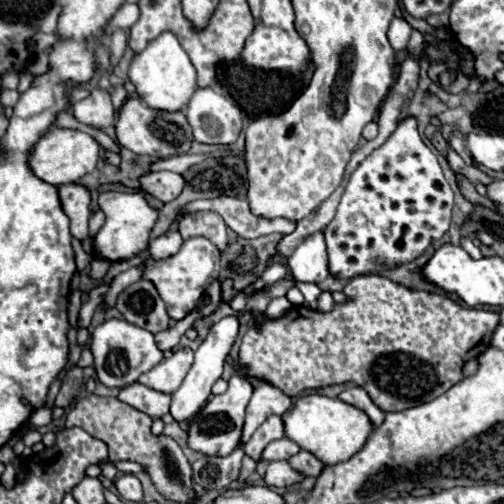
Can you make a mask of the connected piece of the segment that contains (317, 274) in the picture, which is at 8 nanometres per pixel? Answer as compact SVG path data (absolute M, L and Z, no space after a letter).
M324 232L306 236L288 258L288 266L298 282L320 282L328 276L328 254Z

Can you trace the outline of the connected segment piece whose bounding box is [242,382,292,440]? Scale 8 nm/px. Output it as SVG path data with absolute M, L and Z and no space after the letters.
M260 384L252 398L250 398L250 404L248 404L248 410L246 410L246 424L244 424L244 436L242 440L248 440L254 430L272 414L284 414L288 408L292 406L290 398L278 390L276 386L272 384Z

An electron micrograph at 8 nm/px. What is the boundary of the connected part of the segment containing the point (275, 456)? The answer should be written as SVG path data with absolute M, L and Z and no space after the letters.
M282 438L282 440L274 440L266 446L262 458L272 462L272 460L288 460L290 456L294 456L296 452L300 452L300 446L294 444L292 440L288 438Z

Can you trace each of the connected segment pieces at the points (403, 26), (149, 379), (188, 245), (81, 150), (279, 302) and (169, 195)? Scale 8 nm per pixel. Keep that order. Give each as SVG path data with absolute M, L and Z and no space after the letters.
M392 18L392 24L388 28L388 42L392 44L392 48L398 52L398 50L404 50L408 40L410 40L410 34L412 34L412 26L404 20L404 18Z
M180 348L170 358L164 358L150 372L142 374L138 378L138 382L152 388L152 390L172 394L182 384L182 380L186 376L186 372L190 370L192 362L194 362L194 352L190 348Z
M190 238L184 240L184 244L180 246L178 254L166 258L166 260L144 260L146 264L146 272L144 278L154 282L158 294L162 296L162 300L166 302L166 310L168 316L174 320L184 318L200 300L200 296L206 292L208 284L212 280L216 280L222 272L222 262L220 262L220 250L204 238Z
M52 128L40 142L34 146L30 154L30 168L38 178L42 178L48 184L60 186L68 182L78 182L84 174L92 172L100 158L100 144L90 136L82 134L80 130L68 130L68 128Z
M276 298L276 300L272 300L270 306L266 308L266 314L268 314L268 318L280 318L280 316L284 316L284 312L290 310L290 308L292 308L292 304L290 304L286 298Z
M150 172L142 178L142 190L162 202L174 200L184 190L184 178L176 172Z

